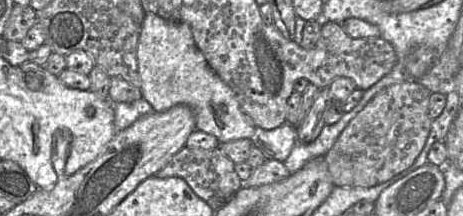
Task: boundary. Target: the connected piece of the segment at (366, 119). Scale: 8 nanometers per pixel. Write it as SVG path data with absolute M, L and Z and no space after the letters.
M415 80L393 84L377 93L324 155L334 186L369 188L410 167L430 133L430 95L431 92Z

